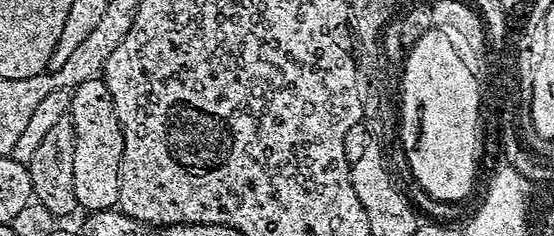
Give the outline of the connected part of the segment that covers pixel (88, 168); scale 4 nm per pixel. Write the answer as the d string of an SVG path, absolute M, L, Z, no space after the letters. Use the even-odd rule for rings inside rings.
M102 78L81 82L71 92L69 115L75 127L77 151L73 154L73 190L77 193L79 208L88 212L105 212L119 203L121 190L121 158L123 134L113 106L113 94Z

